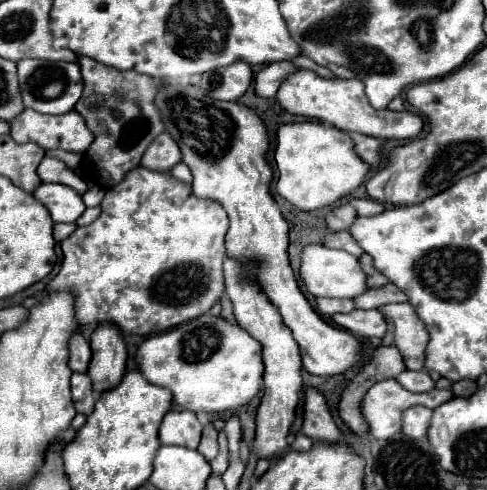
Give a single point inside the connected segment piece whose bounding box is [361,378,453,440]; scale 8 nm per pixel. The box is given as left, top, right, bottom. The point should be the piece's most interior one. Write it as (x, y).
(383, 405)

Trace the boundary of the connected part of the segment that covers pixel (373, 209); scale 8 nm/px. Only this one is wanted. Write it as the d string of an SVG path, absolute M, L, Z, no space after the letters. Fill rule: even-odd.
M351 198L349 200L353 204L353 208L357 210L359 216L373 216L381 213L384 207L375 200L365 200L365 198Z

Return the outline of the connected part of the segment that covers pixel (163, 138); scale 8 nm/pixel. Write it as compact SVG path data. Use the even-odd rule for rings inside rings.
M163 132L147 148L147 152L141 160L141 166L149 168L149 170L157 170L157 172L169 172L179 162L181 162L179 146L175 144L175 140L171 138L169 132Z

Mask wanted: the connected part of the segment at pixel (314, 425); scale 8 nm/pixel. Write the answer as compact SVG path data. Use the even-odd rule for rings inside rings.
M305 390L305 422L303 434L317 442L337 444L339 442L339 428L335 426L325 398L315 390Z

